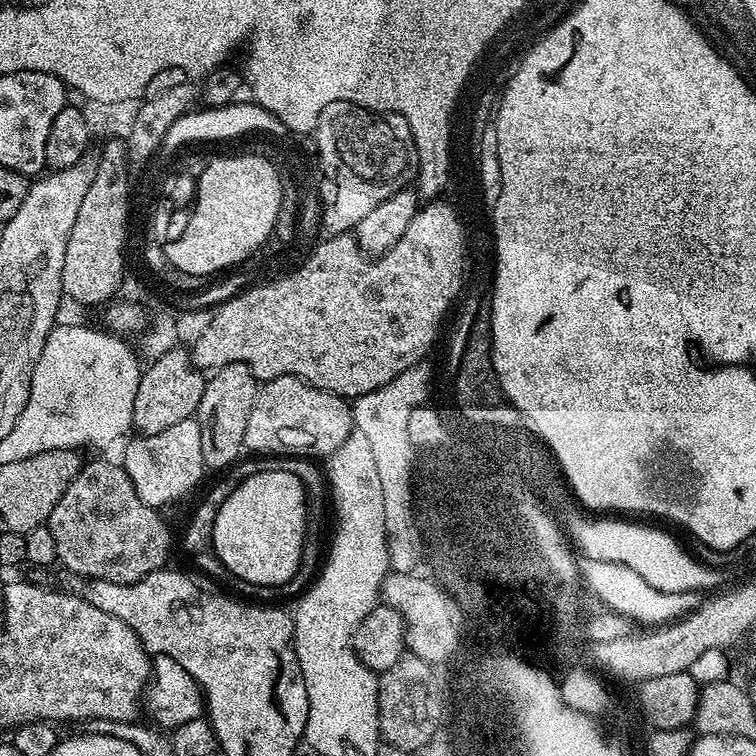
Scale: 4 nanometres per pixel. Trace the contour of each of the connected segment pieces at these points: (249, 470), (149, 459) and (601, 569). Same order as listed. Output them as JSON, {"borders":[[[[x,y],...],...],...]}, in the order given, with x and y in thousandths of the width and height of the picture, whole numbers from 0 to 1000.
{"borders":[[[[328,606],[333,608],[324,607],[321,612],[316,615],[317,624],[313,622],[303,623],[275,652],[270,656],[270,663],[261,669],[254,677],[254,684],[249,688],[249,700],[243,704],[243,725],[249,729],[249,735],[271,757],[275,762],[282,762],[283,766],[291,767],[298,766],[302,762],[302,755],[295,743],[286,737],[286,729],[280,725],[280,702],[283,701],[283,685],[288,680],[288,675],[294,669],[294,664],[299,664],[299,659],[304,659],[304,653],[310,653],[310,648],[315,644],[319,638],[323,636],[325,630],[335,630],[343,624],[351,624],[352,622],[373,622],[380,618],[381,623],[390,624],[393,630],[397,631],[402,638],[403,651],[423,651],[423,639],[431,635],[430,626],[423,624],[417,619],[414,610],[407,606],[386,606],[384,611],[377,610],[370,606]]],[[[259,554],[234,558],[214,569],[214,574],[181,575],[179,581],[168,583],[171,587],[164,593],[161,618],[177,648],[183,648],[183,659],[188,659],[193,669],[217,675],[221,667],[241,660],[272,628],[267,606],[267,569]]],[[[774,737],[766,742],[766,749],[774,776],[794,796],[803,800],[808,808],[833,816],[841,824],[852,828],[872,828],[877,824],[888,824],[890,820],[898,819],[899,815],[915,810],[931,792],[927,782],[878,784],[868,776],[860,775],[843,755],[823,745]]]]}

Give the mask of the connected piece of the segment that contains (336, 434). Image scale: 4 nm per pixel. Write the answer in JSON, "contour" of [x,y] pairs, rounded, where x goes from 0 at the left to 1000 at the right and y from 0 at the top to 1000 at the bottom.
{"contour":[[[368,497],[361,503],[348,504],[336,526],[336,542],[331,542],[331,554],[325,558],[324,594],[333,601],[406,601],[409,604],[438,604],[468,569],[466,534],[454,524],[421,516],[414,508],[406,508],[393,497]]]}

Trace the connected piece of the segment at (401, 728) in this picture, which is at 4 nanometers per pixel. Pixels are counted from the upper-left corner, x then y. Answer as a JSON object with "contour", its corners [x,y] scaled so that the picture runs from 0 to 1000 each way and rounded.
{"contour":[[[536,865],[516,881],[516,886],[501,890],[500,955],[507,983],[526,987],[526,992],[537,992],[541,997],[550,997],[554,989],[573,983],[577,972],[571,966],[582,943],[579,907],[585,902],[577,889],[578,885],[558,870]]]}

